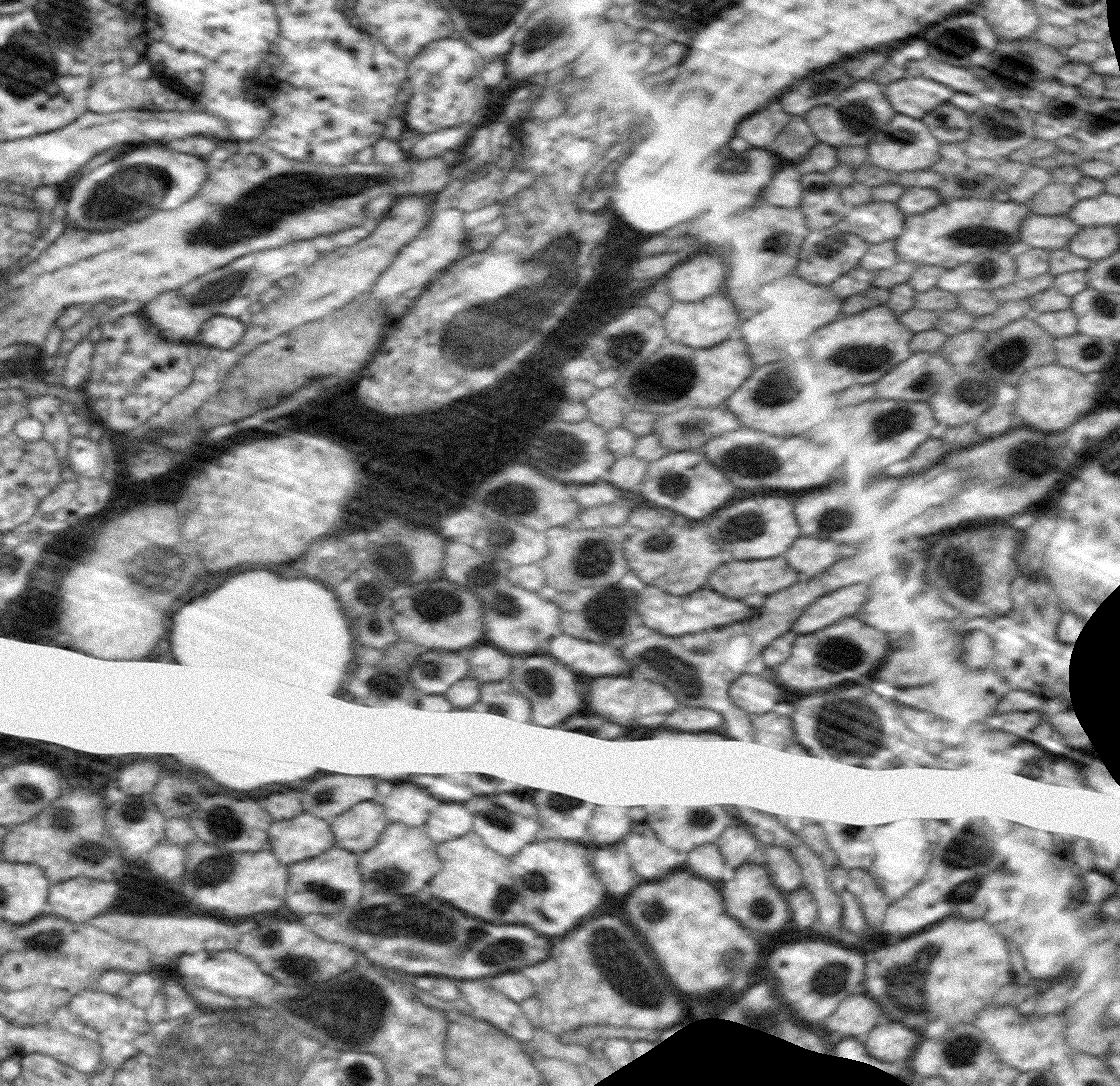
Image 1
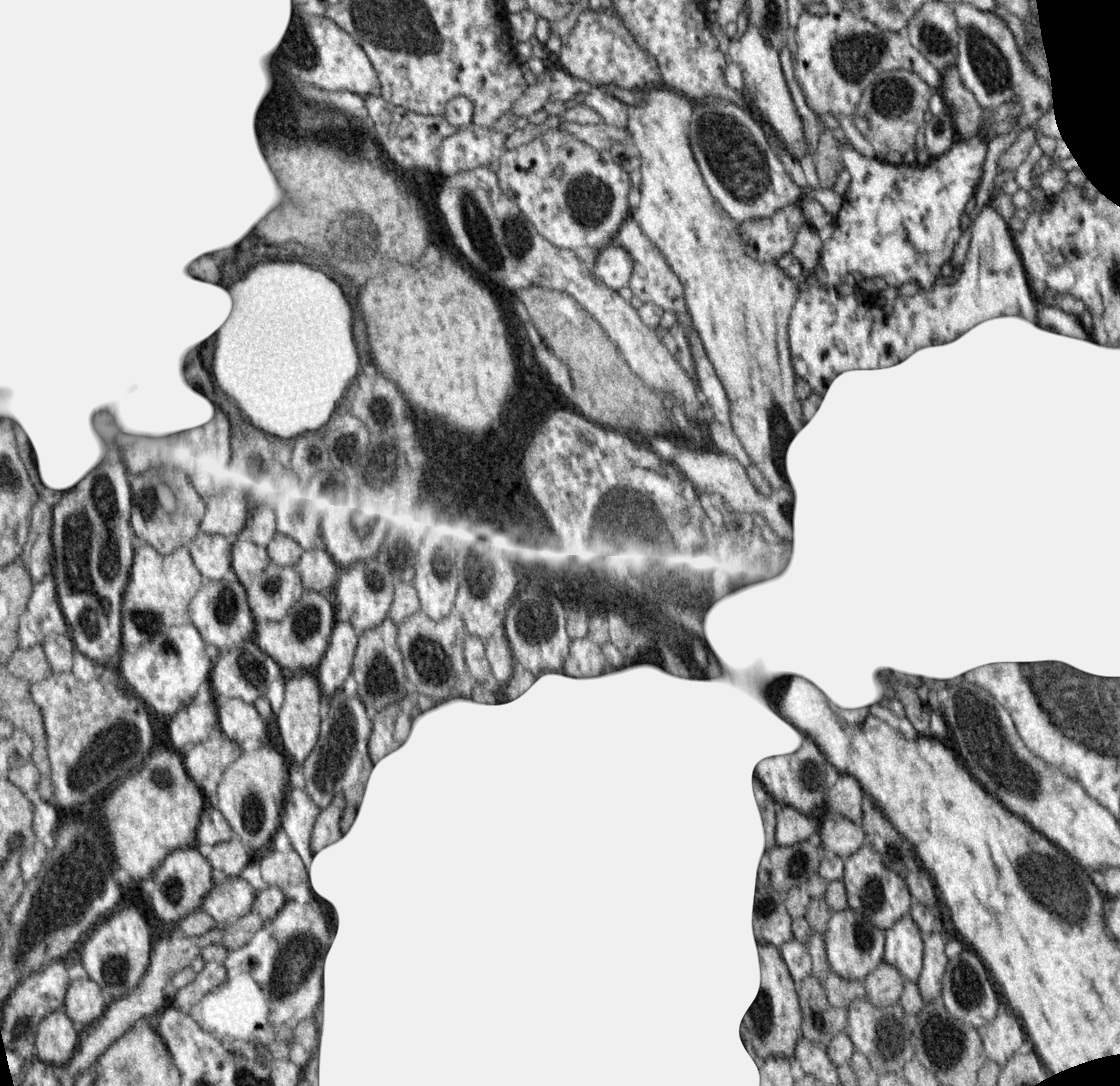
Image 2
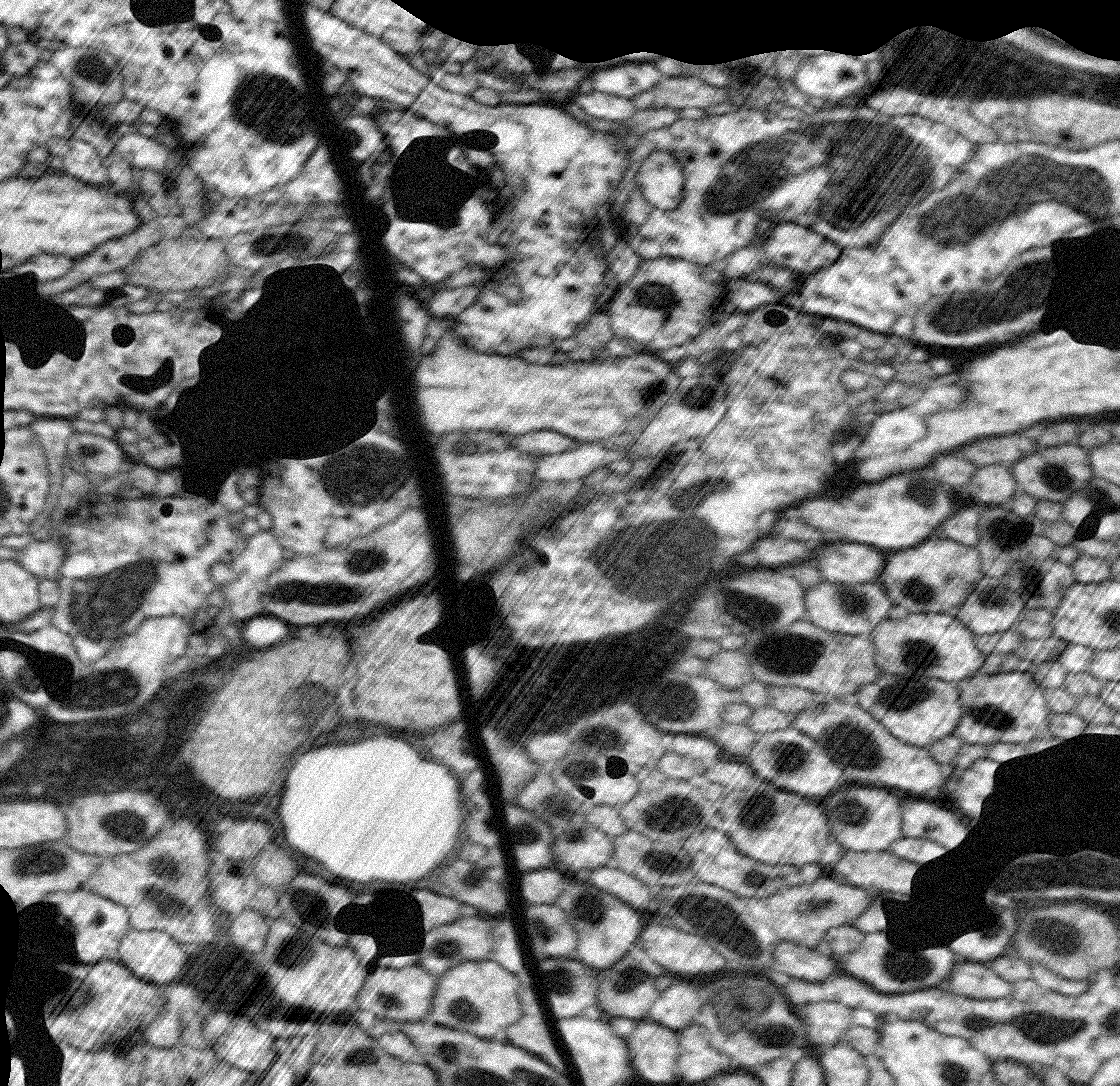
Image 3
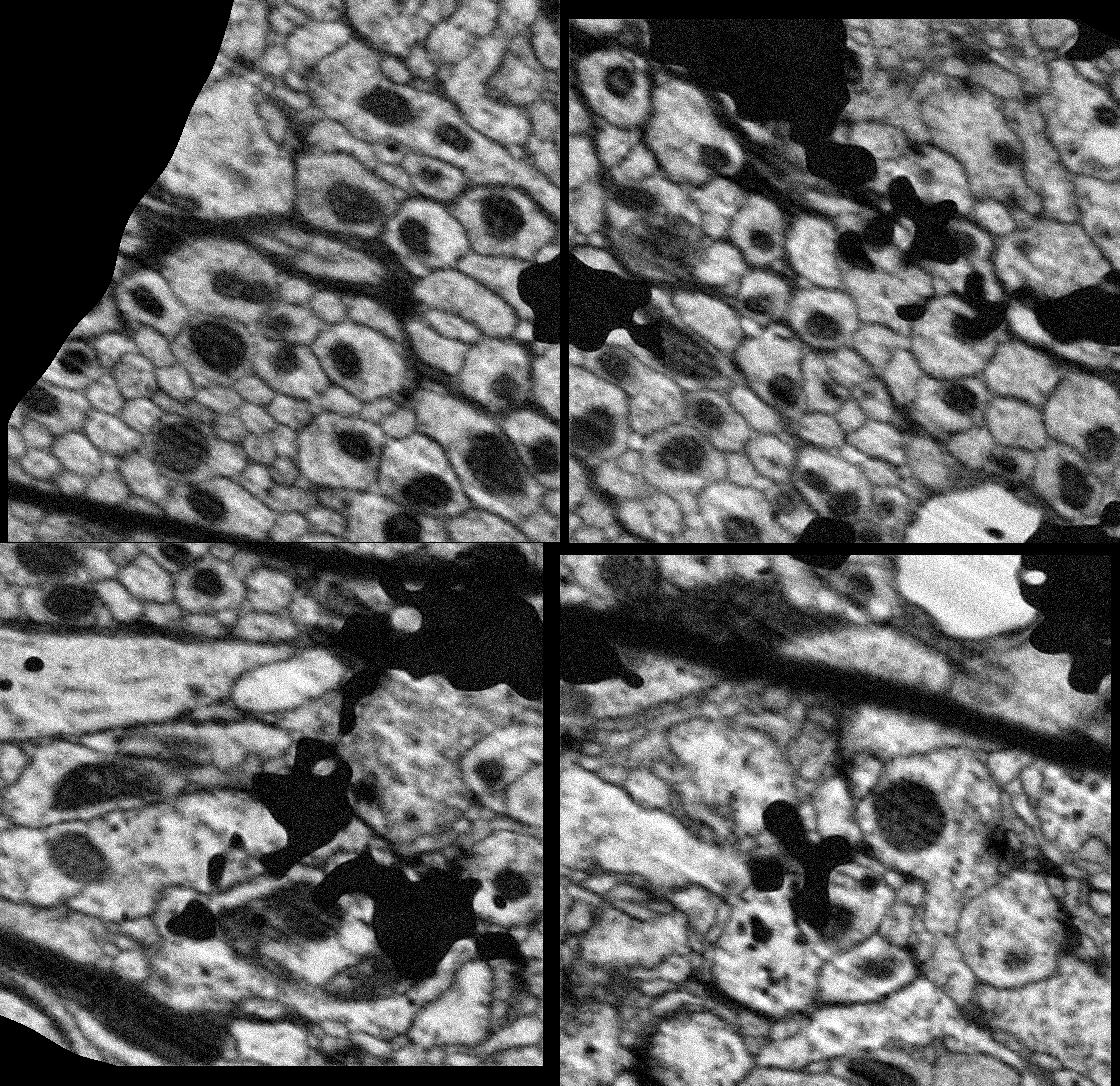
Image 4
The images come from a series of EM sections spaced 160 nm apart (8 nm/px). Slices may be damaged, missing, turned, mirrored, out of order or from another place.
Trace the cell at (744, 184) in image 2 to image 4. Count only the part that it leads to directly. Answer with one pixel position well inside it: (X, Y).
(875, 967)

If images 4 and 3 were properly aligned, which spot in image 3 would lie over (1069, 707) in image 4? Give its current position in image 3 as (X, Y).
(222, 696)

